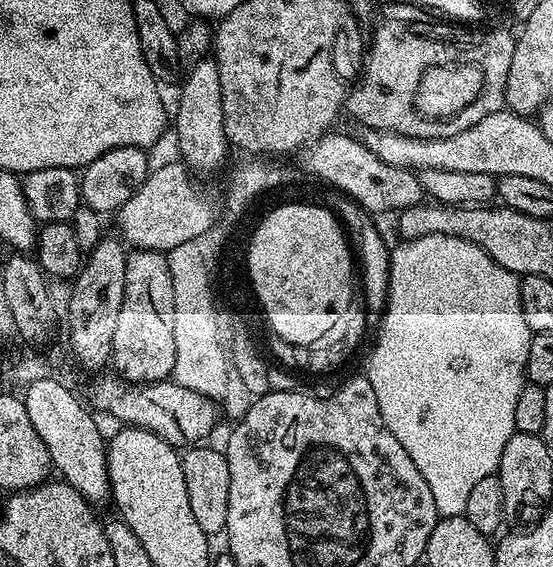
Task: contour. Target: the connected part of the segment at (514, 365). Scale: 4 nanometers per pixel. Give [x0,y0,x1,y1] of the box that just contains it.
[366,235,534,516]

